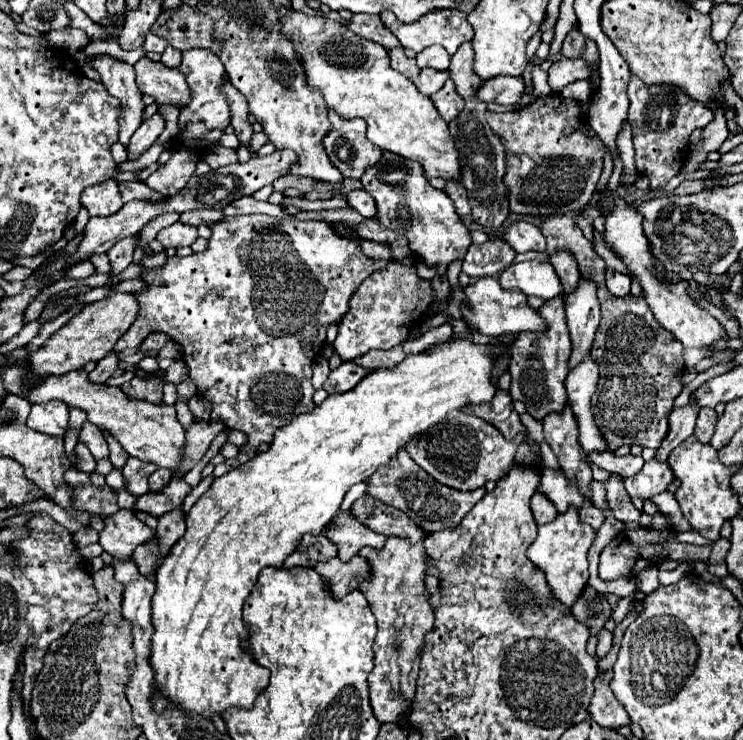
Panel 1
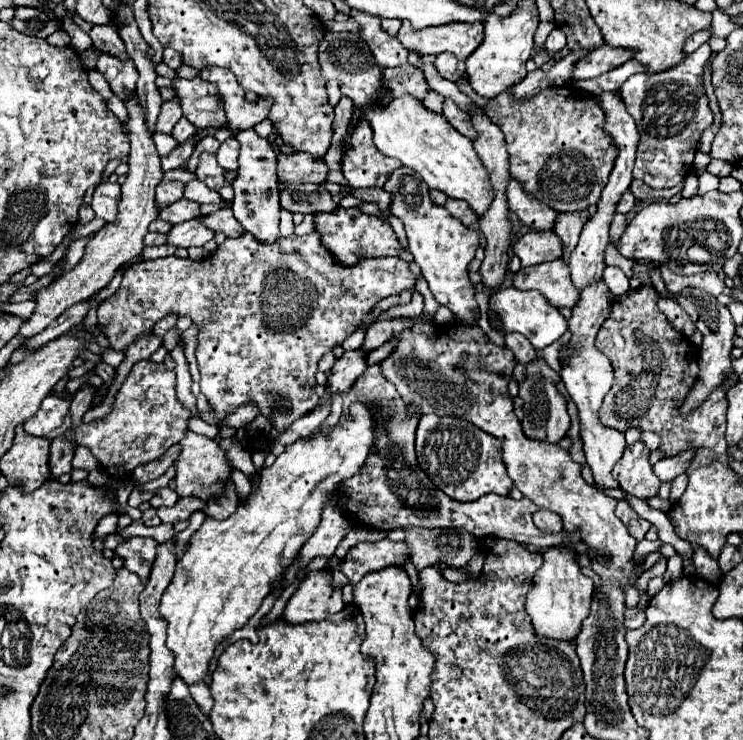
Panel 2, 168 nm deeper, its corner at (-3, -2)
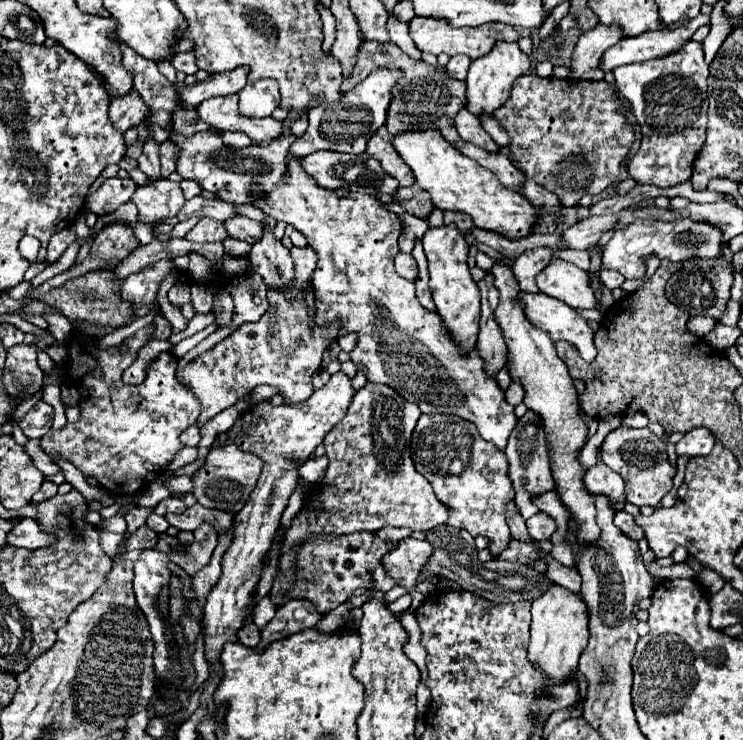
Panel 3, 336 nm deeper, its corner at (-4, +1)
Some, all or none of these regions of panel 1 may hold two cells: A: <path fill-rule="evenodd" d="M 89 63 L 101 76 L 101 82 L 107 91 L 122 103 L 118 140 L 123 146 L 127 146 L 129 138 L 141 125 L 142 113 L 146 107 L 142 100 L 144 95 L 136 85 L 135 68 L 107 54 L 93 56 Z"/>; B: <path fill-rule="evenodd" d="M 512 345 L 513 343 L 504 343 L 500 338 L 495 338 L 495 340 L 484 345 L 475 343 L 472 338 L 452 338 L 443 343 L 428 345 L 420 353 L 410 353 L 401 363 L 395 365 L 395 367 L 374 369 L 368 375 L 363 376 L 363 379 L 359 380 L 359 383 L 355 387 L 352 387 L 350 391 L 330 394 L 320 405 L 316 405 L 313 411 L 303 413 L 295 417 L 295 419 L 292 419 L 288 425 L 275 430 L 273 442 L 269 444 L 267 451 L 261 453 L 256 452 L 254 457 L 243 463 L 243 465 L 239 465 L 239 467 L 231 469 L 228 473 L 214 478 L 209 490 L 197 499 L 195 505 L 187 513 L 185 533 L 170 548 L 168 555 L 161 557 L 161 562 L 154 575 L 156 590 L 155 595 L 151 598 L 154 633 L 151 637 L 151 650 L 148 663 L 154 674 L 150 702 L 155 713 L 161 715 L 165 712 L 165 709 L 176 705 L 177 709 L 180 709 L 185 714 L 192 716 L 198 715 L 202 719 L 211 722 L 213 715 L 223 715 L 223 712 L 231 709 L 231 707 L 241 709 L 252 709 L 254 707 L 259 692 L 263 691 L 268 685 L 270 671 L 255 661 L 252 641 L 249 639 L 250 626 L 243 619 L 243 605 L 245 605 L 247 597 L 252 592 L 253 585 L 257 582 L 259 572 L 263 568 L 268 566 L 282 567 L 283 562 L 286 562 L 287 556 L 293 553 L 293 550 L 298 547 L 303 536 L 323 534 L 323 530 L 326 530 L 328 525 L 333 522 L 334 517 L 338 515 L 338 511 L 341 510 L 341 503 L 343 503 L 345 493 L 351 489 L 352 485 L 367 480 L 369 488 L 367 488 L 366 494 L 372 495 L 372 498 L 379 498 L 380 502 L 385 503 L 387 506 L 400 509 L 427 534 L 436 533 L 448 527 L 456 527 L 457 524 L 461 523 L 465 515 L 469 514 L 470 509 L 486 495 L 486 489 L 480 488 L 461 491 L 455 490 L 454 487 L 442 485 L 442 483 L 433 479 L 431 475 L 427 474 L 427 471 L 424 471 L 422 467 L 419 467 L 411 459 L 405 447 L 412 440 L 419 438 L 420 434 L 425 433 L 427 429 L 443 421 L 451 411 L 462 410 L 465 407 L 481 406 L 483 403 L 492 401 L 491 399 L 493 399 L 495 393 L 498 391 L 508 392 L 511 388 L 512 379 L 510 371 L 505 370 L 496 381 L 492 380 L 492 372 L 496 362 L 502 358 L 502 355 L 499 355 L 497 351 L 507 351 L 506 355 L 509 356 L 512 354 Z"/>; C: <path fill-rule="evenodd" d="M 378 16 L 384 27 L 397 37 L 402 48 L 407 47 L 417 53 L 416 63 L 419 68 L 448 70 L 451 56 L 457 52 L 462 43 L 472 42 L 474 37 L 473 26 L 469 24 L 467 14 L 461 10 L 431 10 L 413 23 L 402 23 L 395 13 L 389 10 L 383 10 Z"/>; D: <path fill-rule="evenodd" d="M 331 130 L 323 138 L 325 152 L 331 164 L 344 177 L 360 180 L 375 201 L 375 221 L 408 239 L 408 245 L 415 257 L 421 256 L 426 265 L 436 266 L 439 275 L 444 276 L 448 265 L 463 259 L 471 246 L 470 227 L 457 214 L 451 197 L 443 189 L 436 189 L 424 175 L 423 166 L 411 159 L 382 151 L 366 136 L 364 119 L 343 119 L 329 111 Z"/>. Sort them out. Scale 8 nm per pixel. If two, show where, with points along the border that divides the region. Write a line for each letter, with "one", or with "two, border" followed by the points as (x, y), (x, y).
A: one
B: two, border (404, 449), (402, 448), (393, 458), (384, 463), (368, 480)
C: two, border (417, 53), (430, 44), (438, 43), (450, 56)
D: two, border (382, 151), (380, 158), (364, 172), (360, 179)

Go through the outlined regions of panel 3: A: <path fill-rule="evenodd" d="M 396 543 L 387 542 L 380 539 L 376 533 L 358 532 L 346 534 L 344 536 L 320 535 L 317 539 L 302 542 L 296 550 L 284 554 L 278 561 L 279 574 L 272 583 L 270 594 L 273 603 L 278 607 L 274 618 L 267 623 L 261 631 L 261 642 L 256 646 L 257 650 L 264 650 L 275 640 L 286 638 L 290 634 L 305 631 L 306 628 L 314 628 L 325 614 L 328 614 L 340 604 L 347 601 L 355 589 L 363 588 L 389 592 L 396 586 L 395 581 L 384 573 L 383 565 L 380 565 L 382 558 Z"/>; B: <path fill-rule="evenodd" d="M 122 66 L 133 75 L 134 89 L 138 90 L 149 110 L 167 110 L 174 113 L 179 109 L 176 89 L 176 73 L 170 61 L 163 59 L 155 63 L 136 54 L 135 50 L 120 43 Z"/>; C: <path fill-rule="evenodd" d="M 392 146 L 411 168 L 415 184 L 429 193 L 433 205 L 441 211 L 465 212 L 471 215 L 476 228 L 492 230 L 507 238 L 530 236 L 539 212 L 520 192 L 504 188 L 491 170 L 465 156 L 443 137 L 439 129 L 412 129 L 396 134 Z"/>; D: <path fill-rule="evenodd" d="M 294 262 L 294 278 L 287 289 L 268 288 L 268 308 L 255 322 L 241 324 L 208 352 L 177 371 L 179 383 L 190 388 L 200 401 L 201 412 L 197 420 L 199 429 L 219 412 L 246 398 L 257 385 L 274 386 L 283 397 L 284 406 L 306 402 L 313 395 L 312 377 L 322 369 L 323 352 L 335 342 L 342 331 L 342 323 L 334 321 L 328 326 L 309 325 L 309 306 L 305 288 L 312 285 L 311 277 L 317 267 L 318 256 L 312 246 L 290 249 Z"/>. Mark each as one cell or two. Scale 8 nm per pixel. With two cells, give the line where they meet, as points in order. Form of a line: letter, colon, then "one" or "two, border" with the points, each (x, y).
A: two, border (278, 607), (290, 598), (305, 598), (323, 615)
B: two, border (157, 63), (156, 67), (175, 85)
C: one
D: one

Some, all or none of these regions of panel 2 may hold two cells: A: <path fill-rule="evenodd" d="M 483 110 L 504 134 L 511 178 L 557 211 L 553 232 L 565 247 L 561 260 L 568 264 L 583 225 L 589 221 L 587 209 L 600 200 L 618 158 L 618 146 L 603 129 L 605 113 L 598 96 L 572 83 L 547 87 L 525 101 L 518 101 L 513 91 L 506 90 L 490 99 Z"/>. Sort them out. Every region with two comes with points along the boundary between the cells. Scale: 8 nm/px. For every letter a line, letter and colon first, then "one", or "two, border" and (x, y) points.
A: two, border (557, 213), (578, 212), (585, 214)

